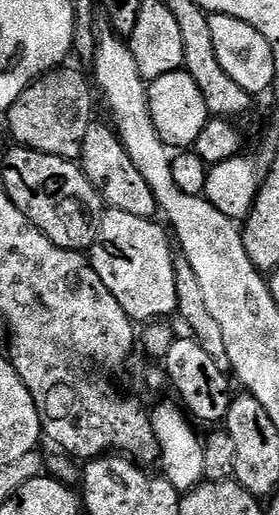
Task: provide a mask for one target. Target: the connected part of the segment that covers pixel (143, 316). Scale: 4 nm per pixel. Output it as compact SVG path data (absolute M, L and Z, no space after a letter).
M115 208L103 211L102 221L98 227L98 240L88 252L90 265L94 267L96 274L100 274L100 282L104 282L108 290L112 290L112 298L116 298L120 306L124 306L124 310L135 322L162 322L170 318L166 316L173 317L178 310L176 270L174 269L176 252L172 247L167 229L158 223L157 219L136 218L136 214L124 214L124 210Z

